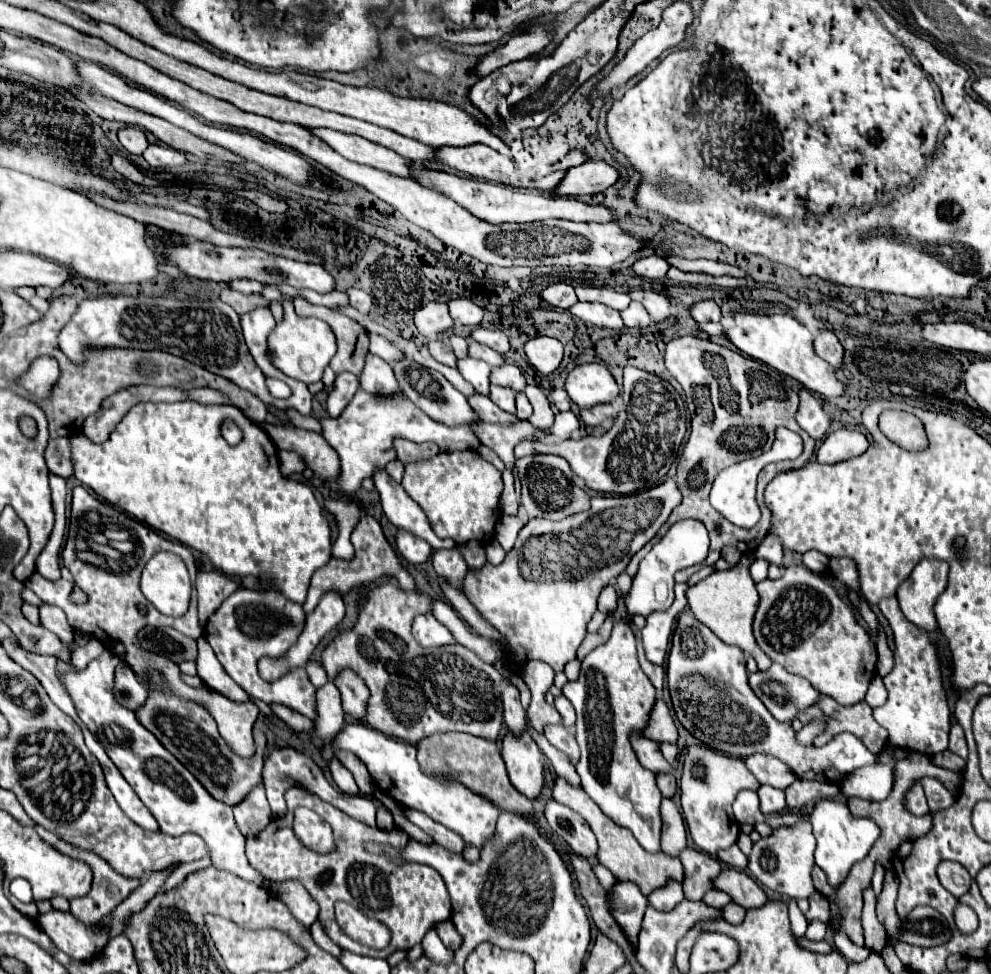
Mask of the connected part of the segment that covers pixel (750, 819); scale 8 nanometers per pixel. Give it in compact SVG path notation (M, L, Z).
M740 791L734 801L734 819L738 823L764 823L764 815L760 811L760 801L754 791Z

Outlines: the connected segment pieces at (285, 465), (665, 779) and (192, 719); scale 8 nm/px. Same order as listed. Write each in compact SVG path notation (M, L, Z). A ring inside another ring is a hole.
M280 451L280 471L282 475L292 475L292 473L302 473L306 469L306 463L298 453L290 451Z
M656 773L656 785L664 797L674 797L676 793L676 779L670 773Z
M150 691L148 701L136 711L140 723L152 731L160 743L184 763L186 769L192 771L192 775L206 787L206 791L234 807L244 801L244 797L262 783L262 761L266 753L266 735L262 731L256 733L256 753L252 757L240 757L224 743L224 739L218 735L218 727L214 717L202 709L200 705L184 699L176 699L170 693Z

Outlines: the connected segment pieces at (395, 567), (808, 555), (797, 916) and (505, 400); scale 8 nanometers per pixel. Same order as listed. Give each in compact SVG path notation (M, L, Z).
M362 515L360 523L356 525L356 529L352 533L352 545L354 545L354 557L350 561L346 561L346 559L334 559L332 557L330 563L326 563L326 567L320 567L314 573L312 583L310 583L308 588L306 601L302 605L306 614L315 609L324 593L327 593L330 589L336 589L337 592L346 593L352 587L362 585L364 581L380 579L382 575L396 577L398 583L400 583L400 589L404 593L412 593L414 591L414 579L412 579L412 575L402 567L398 555L394 553L394 549L390 547L390 543L382 535L382 527L378 525L378 521L374 517Z
M806 551L802 555L802 563L810 569L810 571L826 571L828 567L828 557L820 551Z
M790 899L788 902L788 914L792 932L797 937L804 936L808 921L806 921L804 914L800 911L795 899Z
M492 385L490 387L490 399L500 407L504 409L506 413L516 413L516 405L514 405L514 397L516 397L516 391L510 391L506 387L496 387Z

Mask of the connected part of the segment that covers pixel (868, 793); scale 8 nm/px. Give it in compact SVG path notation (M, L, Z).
M870 765L858 771L852 771L842 787L842 793L848 797L862 799L886 799L894 785L894 767L892 765Z

